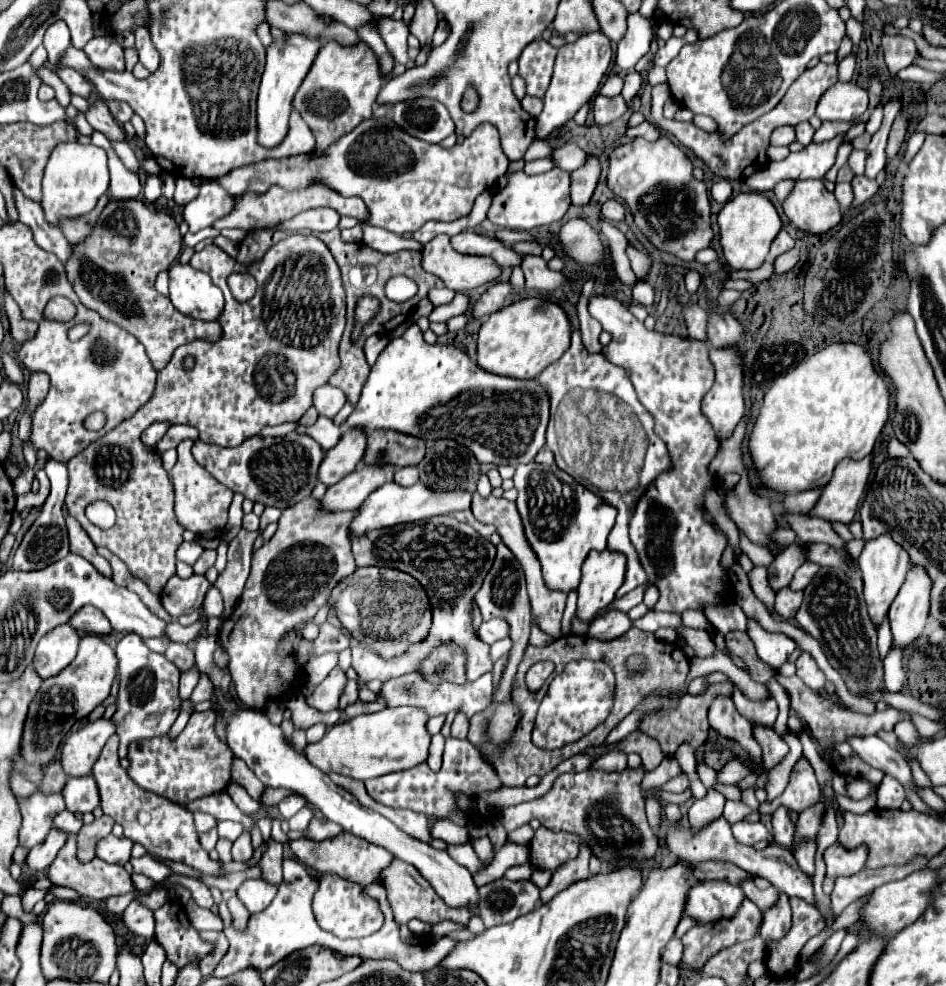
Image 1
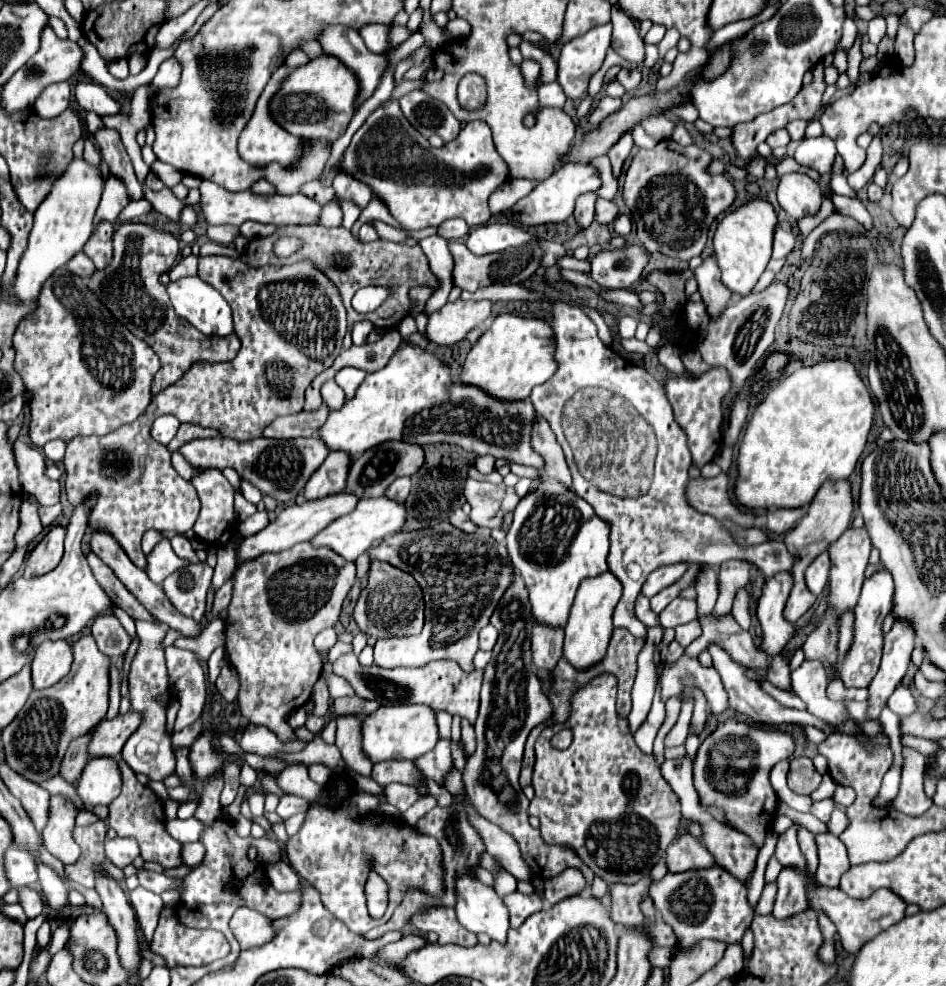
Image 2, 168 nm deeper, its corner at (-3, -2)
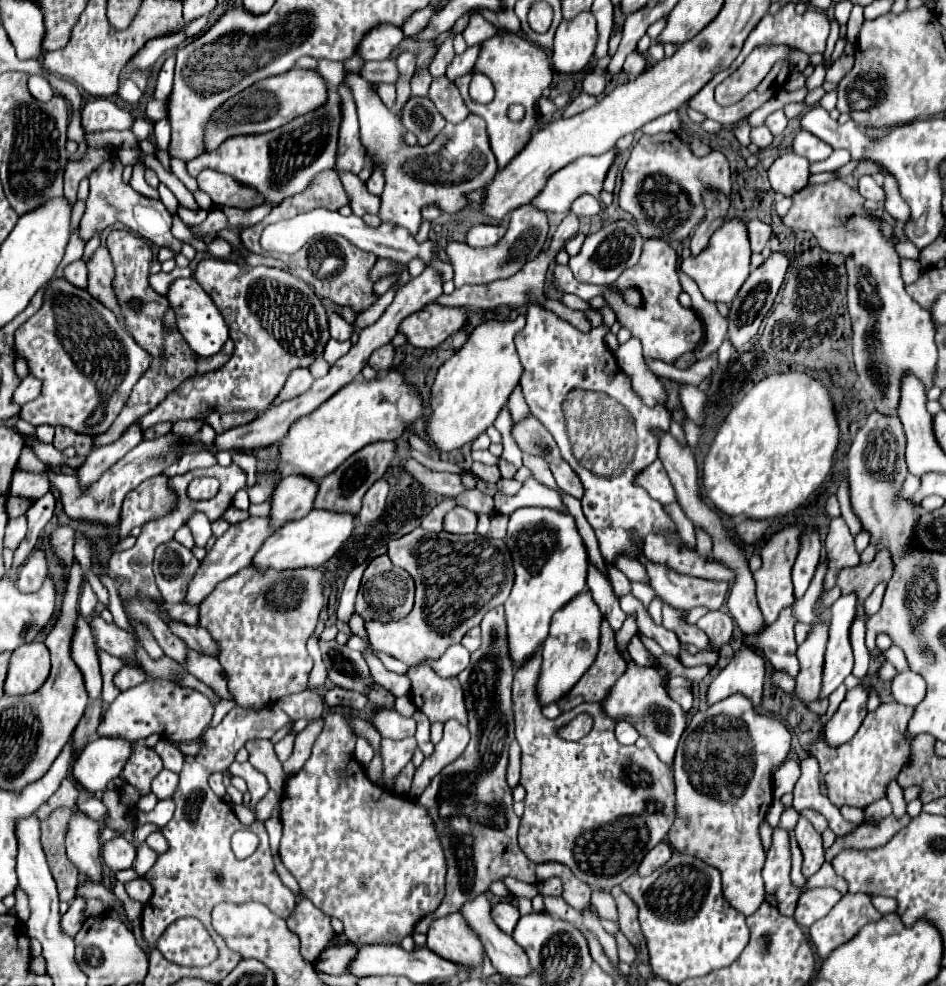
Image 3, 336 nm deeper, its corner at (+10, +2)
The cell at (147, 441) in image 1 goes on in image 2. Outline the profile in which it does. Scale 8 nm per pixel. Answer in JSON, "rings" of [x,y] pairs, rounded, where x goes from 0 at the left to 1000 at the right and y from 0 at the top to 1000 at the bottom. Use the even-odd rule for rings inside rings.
{"rings":[[[168,422],[162,430],[162,436],[160,436],[160,442],[170,448],[170,450],[179,450],[183,446],[183,442],[187,440],[187,434],[189,434],[189,426],[187,424],[181,424],[181,422]]]}

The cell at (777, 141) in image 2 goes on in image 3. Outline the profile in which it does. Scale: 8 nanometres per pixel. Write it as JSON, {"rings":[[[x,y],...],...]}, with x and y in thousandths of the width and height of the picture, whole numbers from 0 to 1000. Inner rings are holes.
{"rings":[[[801,128],[801,130],[795,130],[793,134],[793,142],[803,148],[803,150],[812,150],[818,142],[818,138],[814,136],[814,132],[810,132],[810,128]]]}

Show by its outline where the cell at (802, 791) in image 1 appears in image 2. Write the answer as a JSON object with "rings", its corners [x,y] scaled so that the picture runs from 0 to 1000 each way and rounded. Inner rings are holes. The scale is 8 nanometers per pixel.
{"rings":[[[874,809],[874,811],[866,811],[866,813],[859,813],[859,817],[857,817],[857,826],[864,828],[868,834],[874,836],[876,830],[878,830],[881,819],[883,819],[883,813],[881,813],[878,809]]]}

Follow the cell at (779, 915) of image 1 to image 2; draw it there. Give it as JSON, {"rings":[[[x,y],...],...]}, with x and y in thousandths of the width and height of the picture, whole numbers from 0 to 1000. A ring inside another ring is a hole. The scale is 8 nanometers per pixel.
{"rings":[[[830,878],[821,888],[821,899],[823,905],[817,921],[819,931],[832,931],[836,927],[845,927],[855,921],[855,911],[853,911],[855,892],[845,880]]]}

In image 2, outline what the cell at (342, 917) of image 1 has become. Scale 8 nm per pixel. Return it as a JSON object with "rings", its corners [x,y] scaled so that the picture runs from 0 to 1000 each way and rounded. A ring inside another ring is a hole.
{"rings":[[[354,785],[350,795],[344,799],[344,803],[327,817],[320,838],[316,840],[316,844],[312,848],[305,850],[301,864],[303,864],[303,872],[310,878],[310,882],[339,905],[341,919],[346,919],[346,923],[350,923],[350,927],[354,927],[354,931],[358,931],[371,945],[386,947],[388,943],[392,943],[401,937],[407,937],[413,931],[415,923],[426,915],[430,901],[443,901],[456,909],[468,907],[468,903],[470,903],[468,862],[458,848],[449,848],[445,844],[441,844],[437,838],[428,836],[424,830],[407,828],[401,824],[379,824],[377,815],[371,809],[373,803],[375,803],[375,795],[367,787]],[[392,882],[396,882],[411,895],[411,921],[405,931],[392,931],[388,925],[384,901],[388,895],[388,886]]]}

